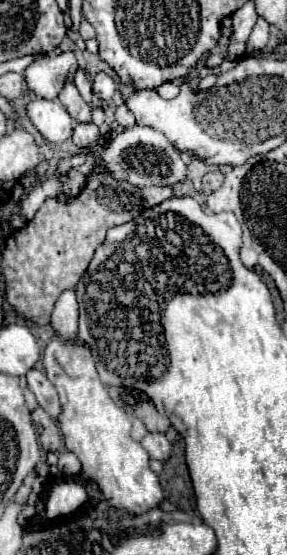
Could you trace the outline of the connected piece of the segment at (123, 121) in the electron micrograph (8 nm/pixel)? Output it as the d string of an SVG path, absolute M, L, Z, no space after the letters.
M122 104L122 106L116 108L116 120L118 120L118 124L124 126L124 128L130 128L130 126L136 124L136 122L134 122L134 114L130 112L130 108L128 108L126 104Z

